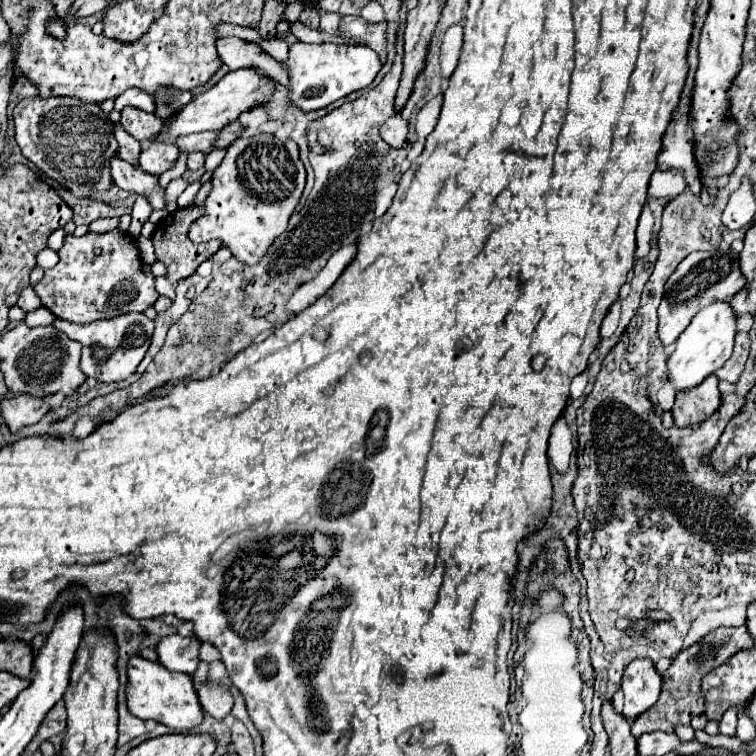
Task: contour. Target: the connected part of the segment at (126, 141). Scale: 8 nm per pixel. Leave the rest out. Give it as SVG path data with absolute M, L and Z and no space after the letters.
M115 123L115 139L119 143L119 157L129 161L131 165L137 165L137 159L139 159L139 153L141 153L141 143L135 137L131 137L121 127L121 123Z

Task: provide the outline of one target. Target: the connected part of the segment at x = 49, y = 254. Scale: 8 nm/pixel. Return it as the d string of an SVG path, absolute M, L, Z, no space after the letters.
M43 249L43 251L37 255L37 267L45 269L45 271L51 269L51 267L55 267L57 261L59 261L59 257L57 257L57 253L51 251L51 249Z

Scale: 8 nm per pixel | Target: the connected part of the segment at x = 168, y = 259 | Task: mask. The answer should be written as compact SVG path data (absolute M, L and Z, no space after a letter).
M187 207L187 209L177 209L173 213L169 213L163 221L157 223L157 229L153 233L153 245L155 245L155 255L159 261L163 261L167 265L167 279L171 283L177 283L189 275L193 275L193 271L207 259L211 257L219 247L221 243L213 243L213 245L195 245L187 239L187 231L189 231L189 225L199 219L203 215L203 207Z

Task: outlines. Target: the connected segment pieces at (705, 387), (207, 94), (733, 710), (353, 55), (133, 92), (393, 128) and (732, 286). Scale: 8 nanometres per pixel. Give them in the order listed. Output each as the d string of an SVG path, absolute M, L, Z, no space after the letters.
M711 375L709 379L705 379L705 383L701 383L701 387L685 391L685 395L677 395L671 413L677 427L691 427L709 419L719 409L719 405L719 379Z
M245 67L245 69L237 69L237 71L229 71L221 81L217 81L211 89L203 91L201 95L193 97L193 103L183 105L175 115L171 115L163 129L153 137L153 141L163 139L163 137L179 137L179 135L189 135L189 133L199 133L199 131L219 131L223 129L227 123L235 121L243 111L253 109L255 105L259 105L261 101L265 101L271 91L273 91L273 81L267 81L257 69L253 67Z
M733 705L733 707L729 707L729 709L723 713L723 717L721 717L721 721L719 721L719 733L725 733L725 735L735 735L737 711L739 711L739 709Z
M297 41L289 45L289 57L285 61L285 69L289 73L289 101L301 111L317 111L323 109L353 91L367 87L381 69L381 61L375 51L369 47L347 47L347 45L331 45L319 43L309 45Z
M127 89L125 93L121 93L117 99L115 99L115 109L121 111L123 107L127 105L137 105L139 109L145 109L145 111L155 111L155 97L151 93L145 93L141 89Z
M397 113L395 117L391 117L385 127L381 127L381 137L395 149L403 147L407 141L407 133L409 133L409 121L403 119L401 113Z
M719 251L687 255L665 283L665 293L659 305L659 339L663 347L677 341L677 337L687 329L691 319L703 307L715 301L731 303L733 295L737 295L743 287L745 287L745 277L739 271L739 259L735 255L723 255Z

